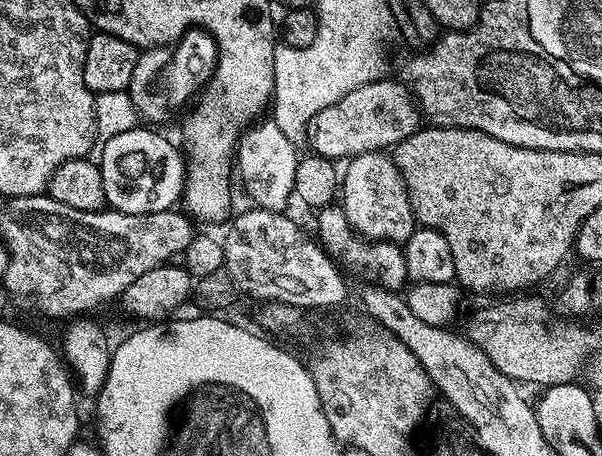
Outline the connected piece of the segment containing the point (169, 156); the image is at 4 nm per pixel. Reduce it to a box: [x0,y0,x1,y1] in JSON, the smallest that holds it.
[97,128,185,214]

